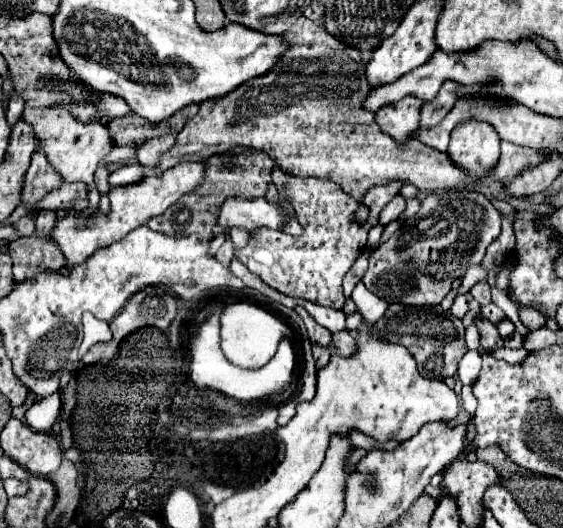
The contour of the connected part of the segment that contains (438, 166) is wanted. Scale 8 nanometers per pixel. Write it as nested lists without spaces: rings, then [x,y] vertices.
[[[300,17],[284,33],[284,39],[290,49],[280,65],[264,77],[262,89],[242,85],[224,101],[200,105],[196,117],[178,133],[174,147],[162,155],[156,171],[162,173],[186,161],[206,161],[240,145],[264,151],[284,173],[330,179],[354,199],[362,199],[368,189],[392,181],[410,183],[420,191],[460,189],[466,181],[476,183],[468,173],[456,169],[446,153],[430,149],[418,139],[400,147],[380,131],[372,113],[360,109],[370,87],[358,49],[338,41],[324,25],[306,17]]]

